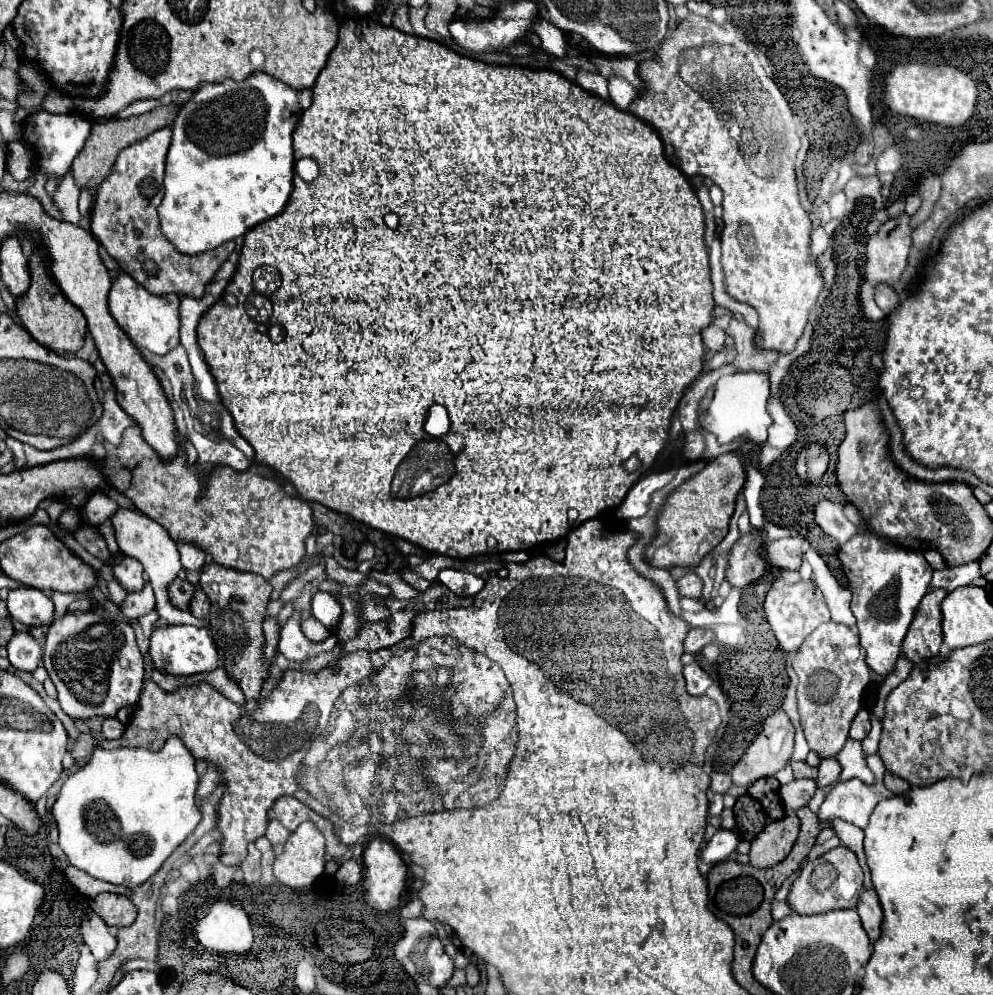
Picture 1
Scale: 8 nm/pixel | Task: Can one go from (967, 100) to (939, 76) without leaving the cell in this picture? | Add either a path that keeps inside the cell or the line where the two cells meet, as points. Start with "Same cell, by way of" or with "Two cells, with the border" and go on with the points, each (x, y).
Same cell, by way of (956, 86)

